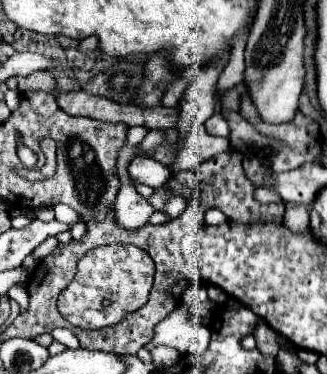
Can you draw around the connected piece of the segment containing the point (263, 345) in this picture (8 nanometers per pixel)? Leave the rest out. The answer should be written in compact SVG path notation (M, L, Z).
M259 325L253 331L253 337L257 341L257 349L265 355L265 357L277 357L279 345L275 341L275 331L269 329L269 325Z

